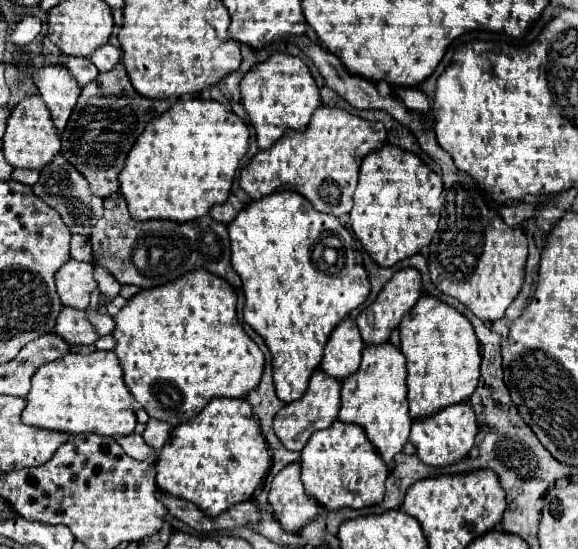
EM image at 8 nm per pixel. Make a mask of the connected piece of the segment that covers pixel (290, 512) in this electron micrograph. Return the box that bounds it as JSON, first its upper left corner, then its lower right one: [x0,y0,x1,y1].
[268,463,320,533]

